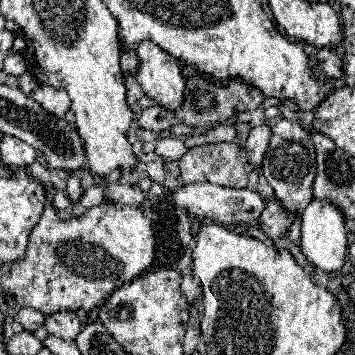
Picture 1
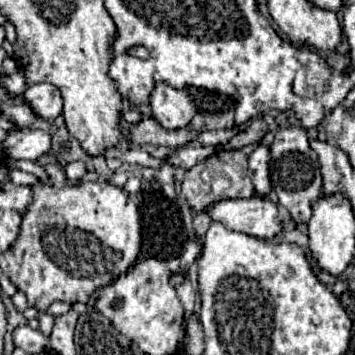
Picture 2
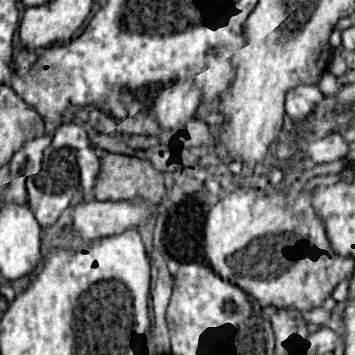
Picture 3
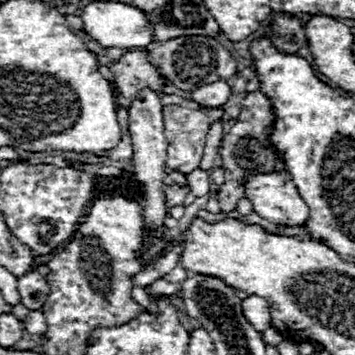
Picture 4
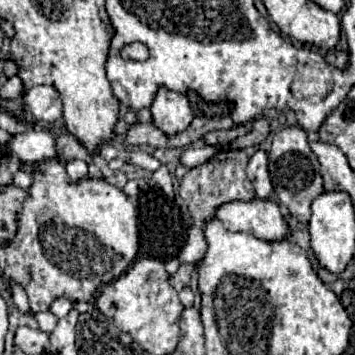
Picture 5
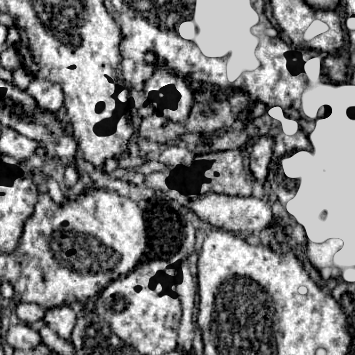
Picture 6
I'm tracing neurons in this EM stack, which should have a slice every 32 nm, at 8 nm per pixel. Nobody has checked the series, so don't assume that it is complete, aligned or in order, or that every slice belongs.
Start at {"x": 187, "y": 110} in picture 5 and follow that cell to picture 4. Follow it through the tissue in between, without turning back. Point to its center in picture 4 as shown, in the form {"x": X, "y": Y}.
{"x": 271, "y": 195}

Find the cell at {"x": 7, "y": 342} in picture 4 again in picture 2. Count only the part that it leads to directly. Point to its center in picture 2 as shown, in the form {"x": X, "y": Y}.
{"x": 33, "y": 342}

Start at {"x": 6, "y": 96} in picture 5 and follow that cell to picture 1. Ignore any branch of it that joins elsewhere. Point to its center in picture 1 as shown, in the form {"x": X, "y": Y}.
{"x": 27, "y": 83}

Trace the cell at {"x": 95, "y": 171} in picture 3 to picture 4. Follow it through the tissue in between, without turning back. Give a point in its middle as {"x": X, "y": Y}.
{"x": 209, "y": 96}

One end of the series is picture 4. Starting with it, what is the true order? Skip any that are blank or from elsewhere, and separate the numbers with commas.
4, 1, 6, 3, 2, 5

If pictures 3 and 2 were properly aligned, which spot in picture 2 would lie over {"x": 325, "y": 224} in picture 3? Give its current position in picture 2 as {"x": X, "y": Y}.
{"x": 22, "y": 220}

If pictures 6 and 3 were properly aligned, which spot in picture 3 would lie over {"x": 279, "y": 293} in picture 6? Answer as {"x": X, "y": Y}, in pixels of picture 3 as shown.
{"x": 68, "y": 297}

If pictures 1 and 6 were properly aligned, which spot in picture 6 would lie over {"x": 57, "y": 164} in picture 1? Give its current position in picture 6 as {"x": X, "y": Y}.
{"x": 52, "y": 156}

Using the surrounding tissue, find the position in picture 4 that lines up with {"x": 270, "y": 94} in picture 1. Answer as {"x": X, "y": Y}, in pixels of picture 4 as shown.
{"x": 258, "y": 85}

